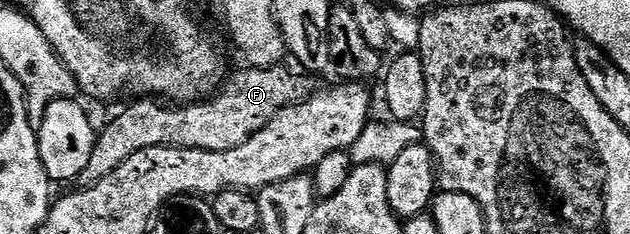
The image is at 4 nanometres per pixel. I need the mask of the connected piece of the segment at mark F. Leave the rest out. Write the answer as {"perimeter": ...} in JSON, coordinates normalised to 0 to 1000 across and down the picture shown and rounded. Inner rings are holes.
{"perimeter":[[[451,274],[394,282],[386,295],[375,299],[370,316],[367,303],[348,389],[322,436],[271,453],[235,410],[211,432],[216,436],[211,453],[200,457],[165,560],[157,560],[140,726],[179,726],[190,692],[213,667],[213,650],[225,650],[225,632],[246,624],[327,650],[359,650],[365,632],[378,632],[411,556],[422,547],[422,530],[443,470],[483,436],[511,368],[511,350],[489,316],[462,316]]]}

